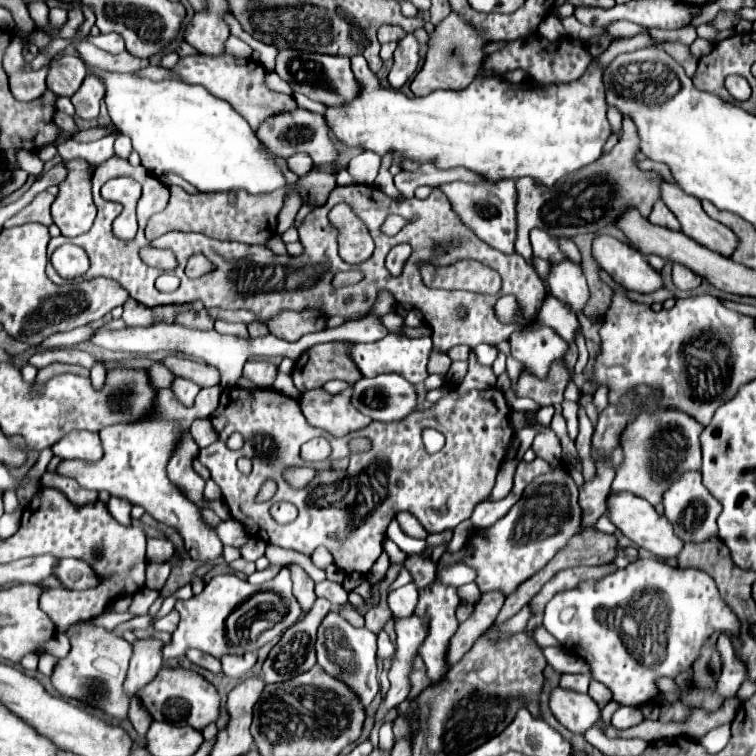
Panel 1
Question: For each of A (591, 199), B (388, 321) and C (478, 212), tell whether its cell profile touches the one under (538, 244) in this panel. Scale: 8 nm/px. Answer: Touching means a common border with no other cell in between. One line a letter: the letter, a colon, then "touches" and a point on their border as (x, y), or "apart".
A: touches (542, 231)
B: apart
C: apart

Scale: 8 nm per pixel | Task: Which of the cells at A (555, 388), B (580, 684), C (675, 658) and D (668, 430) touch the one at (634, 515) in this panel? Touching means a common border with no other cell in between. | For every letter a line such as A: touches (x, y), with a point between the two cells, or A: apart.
A: apart
B: apart
C: touches (658, 558)
D: touches (634, 494)

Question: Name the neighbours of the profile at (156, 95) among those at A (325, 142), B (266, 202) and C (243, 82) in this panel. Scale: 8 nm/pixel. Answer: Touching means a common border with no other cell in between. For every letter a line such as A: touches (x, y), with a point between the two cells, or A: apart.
A: touches (258, 138)
B: touches (244, 189)
C: touches (223, 100)

